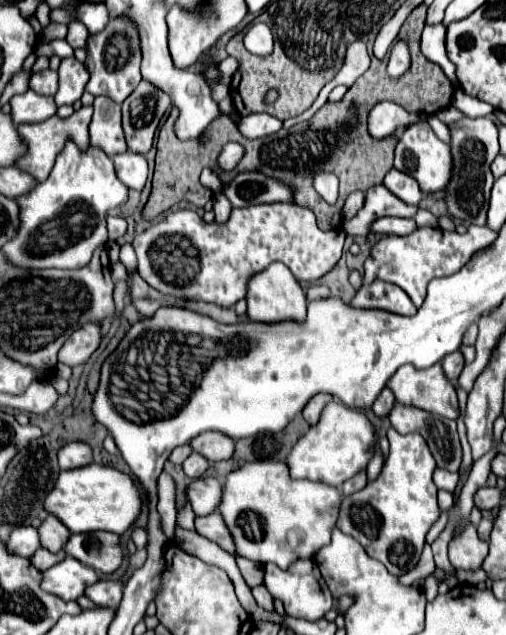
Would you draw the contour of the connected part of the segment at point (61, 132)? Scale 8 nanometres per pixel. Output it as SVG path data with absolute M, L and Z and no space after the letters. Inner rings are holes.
M82 107L80 111L74 111L68 119L60 119L58 115L42 121L42 123L22 123L18 125L18 135L22 137L22 141L26 143L26 153L16 159L16 167L20 167L20 171L28 171L28 175L32 175L38 183L46 181L56 155L64 149L66 141L74 141L78 145L80 151L86 151L90 147L90 137L88 137L88 125L92 121L92 107Z

